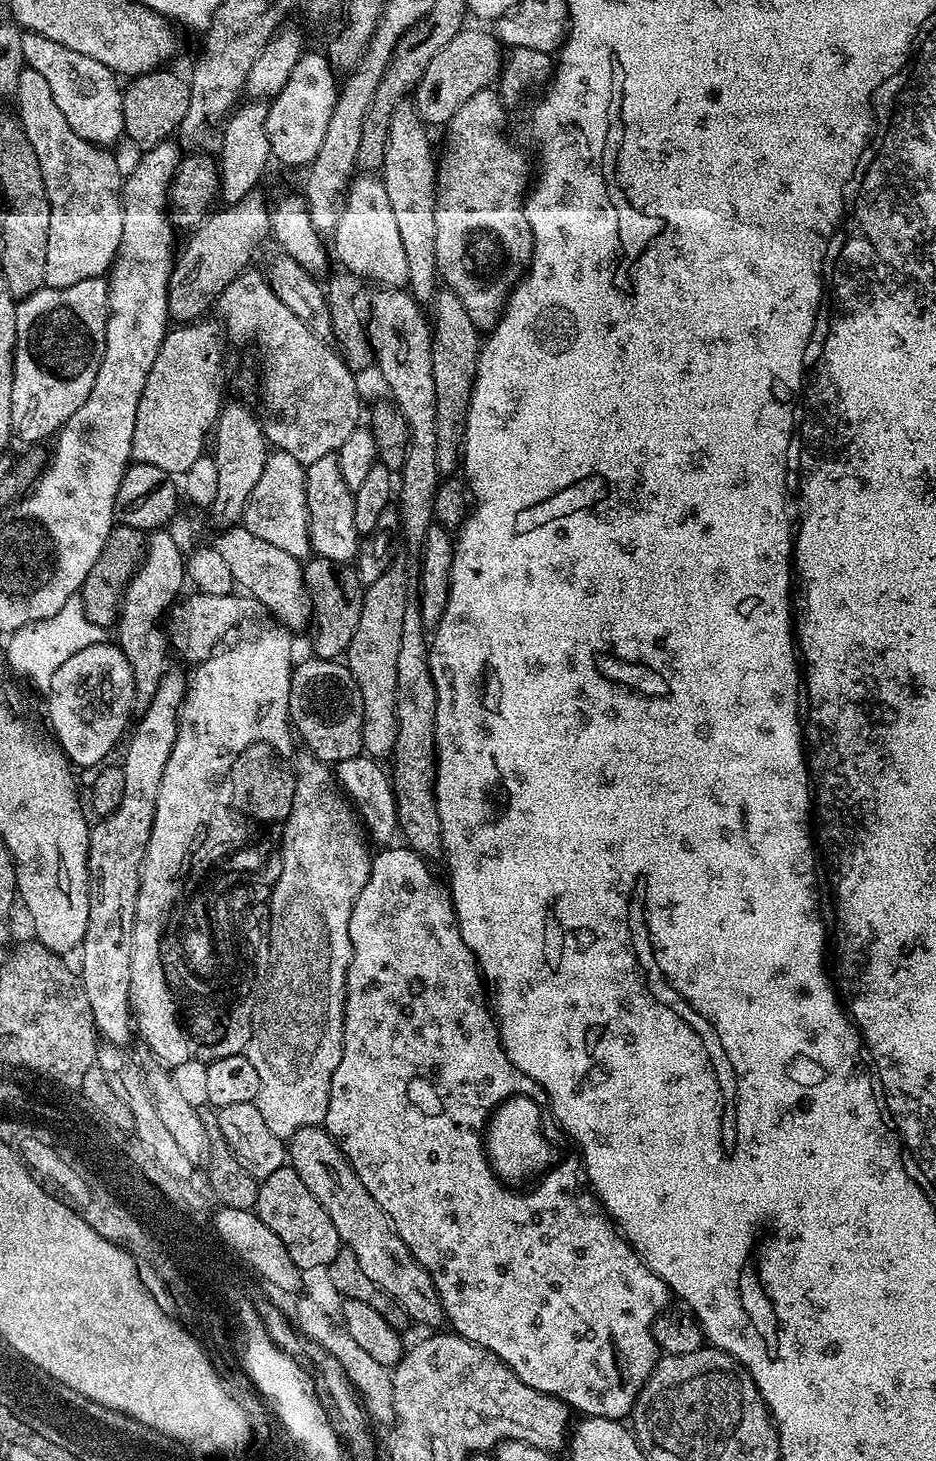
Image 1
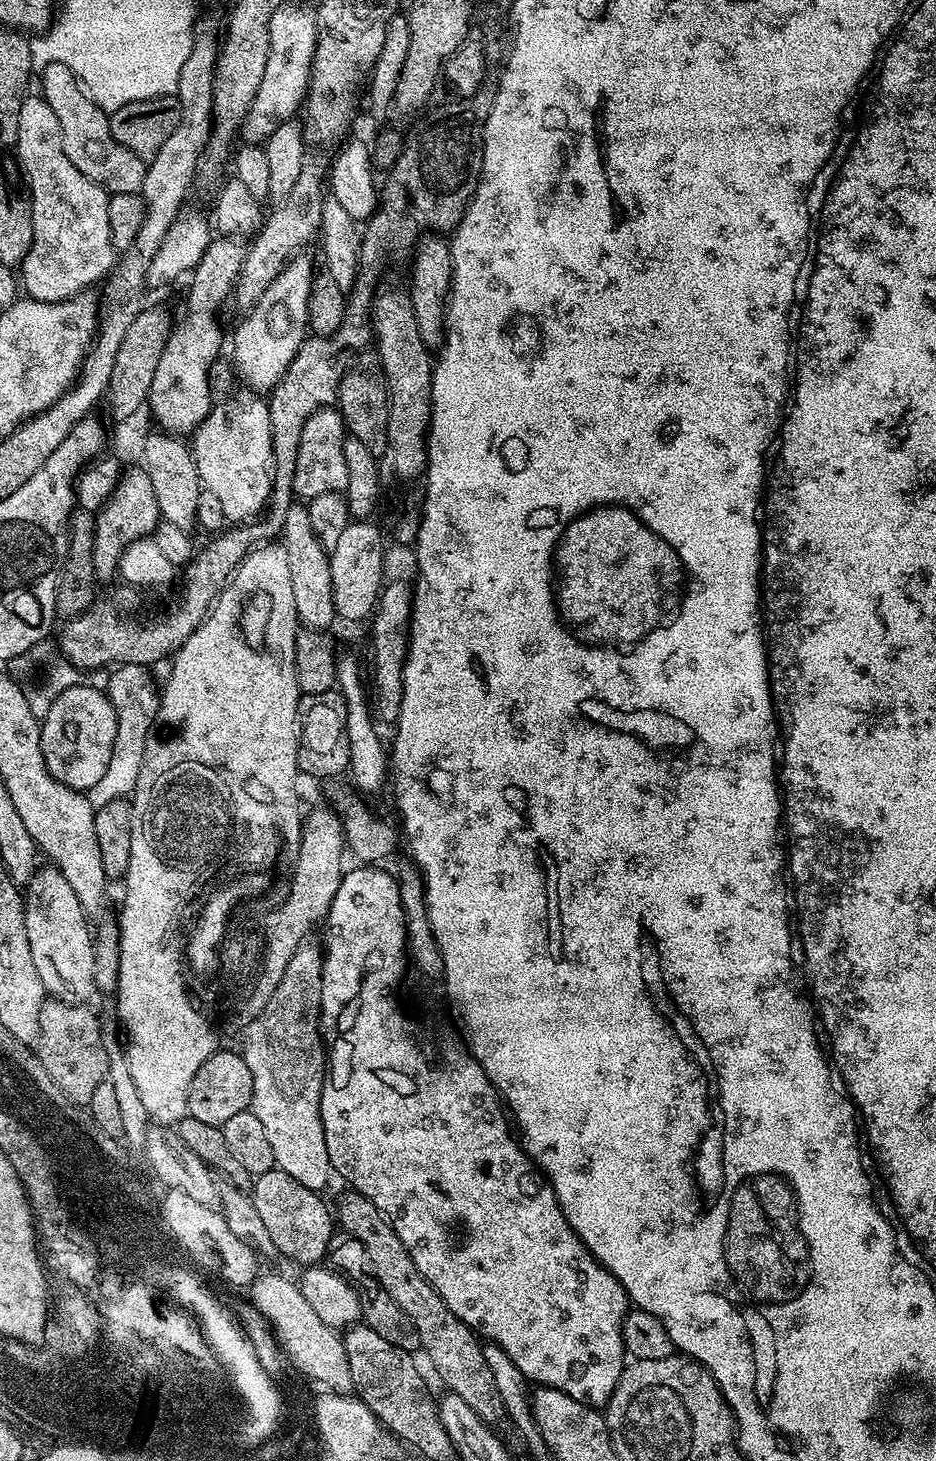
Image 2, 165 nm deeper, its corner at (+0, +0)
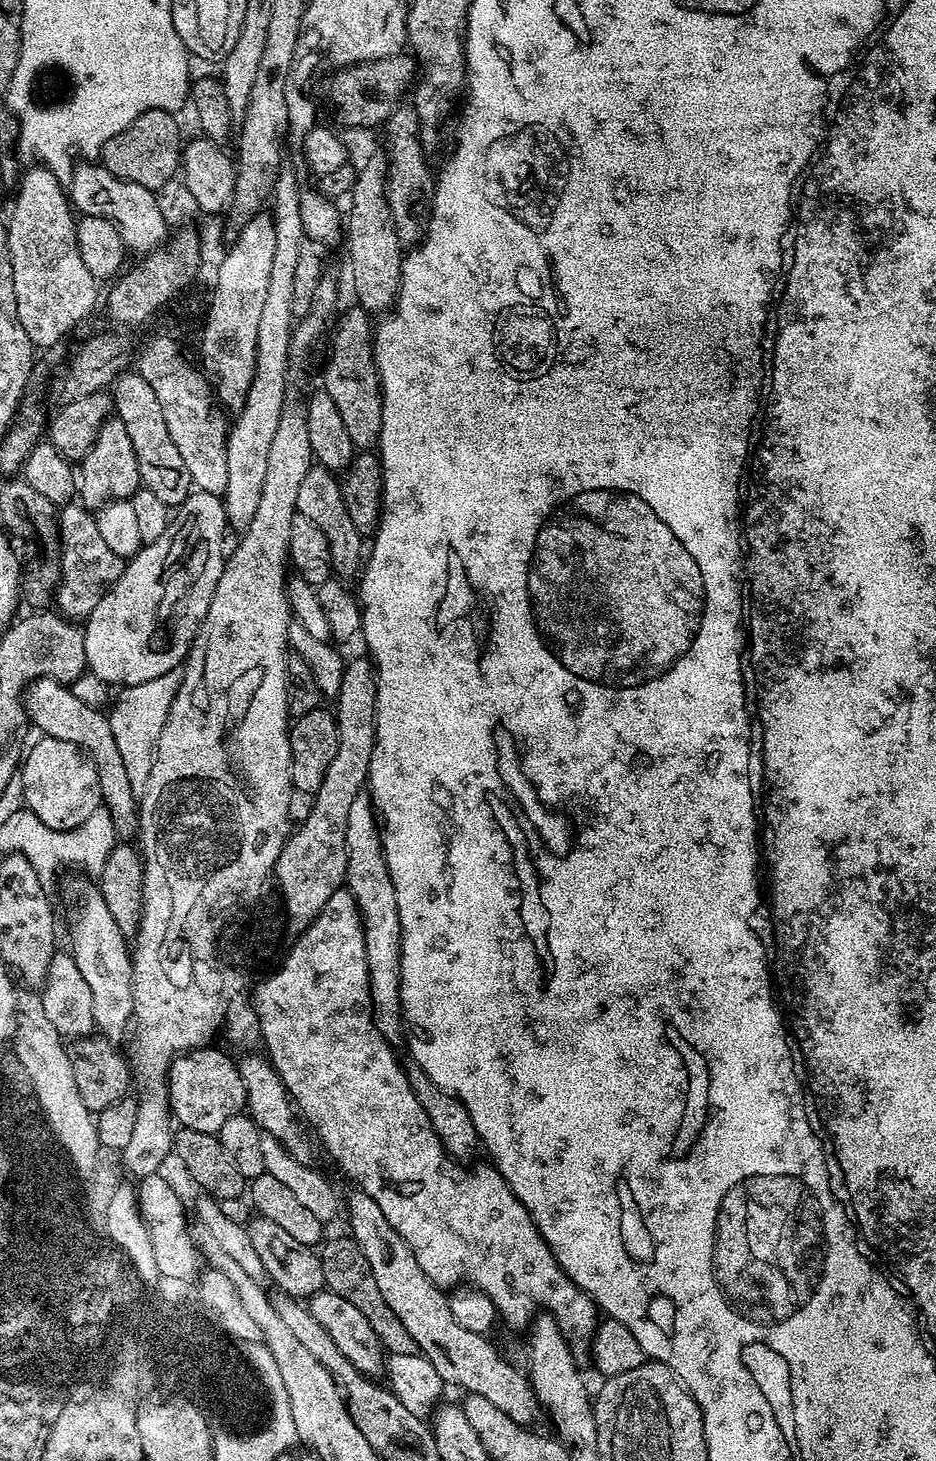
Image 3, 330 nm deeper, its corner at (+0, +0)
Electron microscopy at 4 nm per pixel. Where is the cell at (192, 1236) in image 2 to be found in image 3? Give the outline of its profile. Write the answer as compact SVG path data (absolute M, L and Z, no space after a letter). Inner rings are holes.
M155 1172L143 1177L136 1188L136 1197L142 1222L146 1222L146 1230L150 1230L150 1242L154 1246L154 1258L158 1262L160 1276L169 1276L172 1280L188 1280L196 1275L199 1277L202 1272L201 1251L194 1239L193 1229L190 1226L188 1229L184 1204L179 1194L168 1185L164 1174Z

